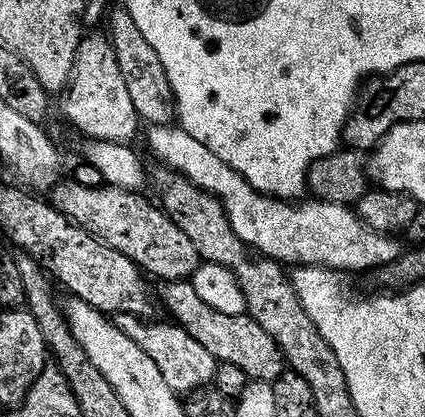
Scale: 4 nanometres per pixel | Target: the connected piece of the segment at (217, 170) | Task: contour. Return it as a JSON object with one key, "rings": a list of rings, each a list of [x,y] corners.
{"rings":[[[153,125],[148,130],[149,147],[157,158],[156,162],[187,177],[196,187],[211,193],[219,200],[231,229],[235,229],[235,233],[245,242],[246,247],[262,256],[276,259],[282,265],[330,267],[333,271],[342,273],[350,273],[349,271],[373,273],[383,265],[397,262],[402,253],[403,244],[397,240],[400,238],[396,234],[371,229],[371,225],[364,223],[352,206],[344,203],[322,203],[320,199],[315,198],[310,198],[309,203],[301,203],[305,201],[286,201],[264,195],[262,191],[256,191],[239,172],[231,169],[231,165],[219,161],[215,153],[211,153],[201,141],[195,141],[195,137],[191,137],[191,133],[187,133],[180,125]]]}

